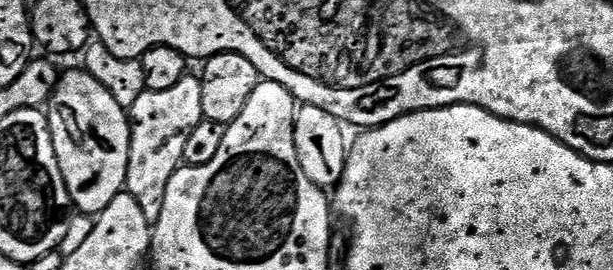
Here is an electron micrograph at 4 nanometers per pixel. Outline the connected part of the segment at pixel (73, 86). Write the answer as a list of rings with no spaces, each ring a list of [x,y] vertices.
[[[77,69],[61,74],[52,90],[52,98],[46,104],[46,114],[54,153],[73,208],[81,215],[95,217],[125,190],[132,132],[129,112],[110,97],[106,85],[99,83],[88,71]]]

